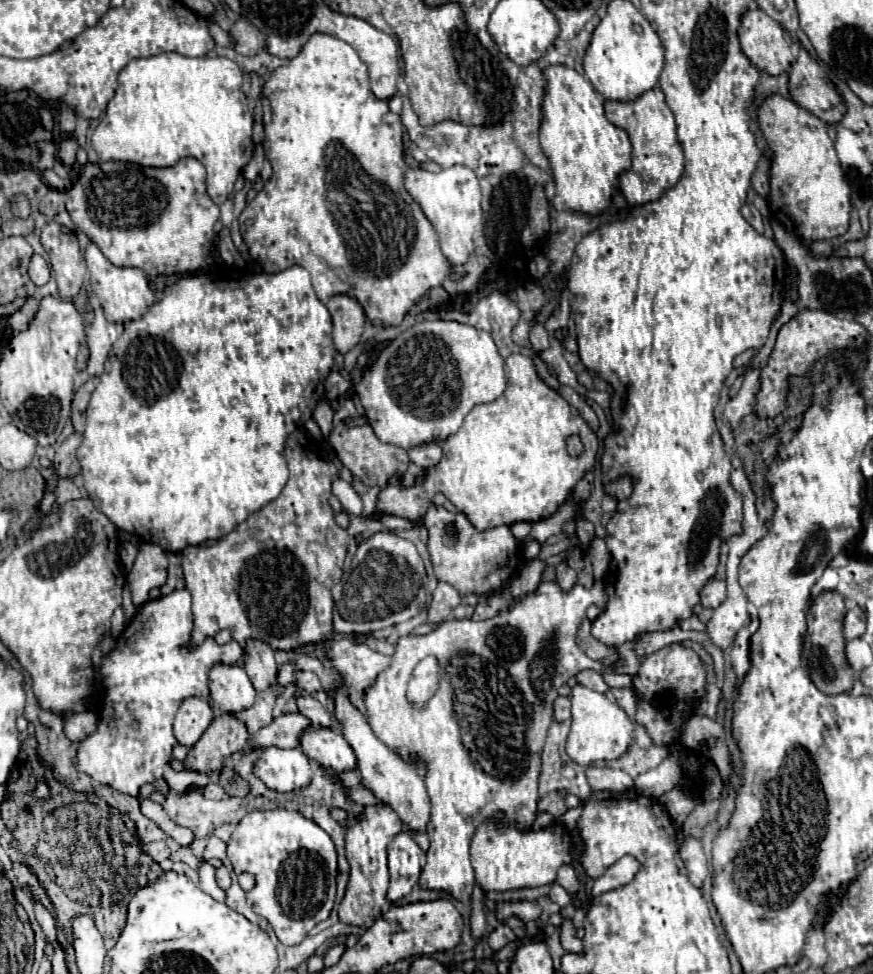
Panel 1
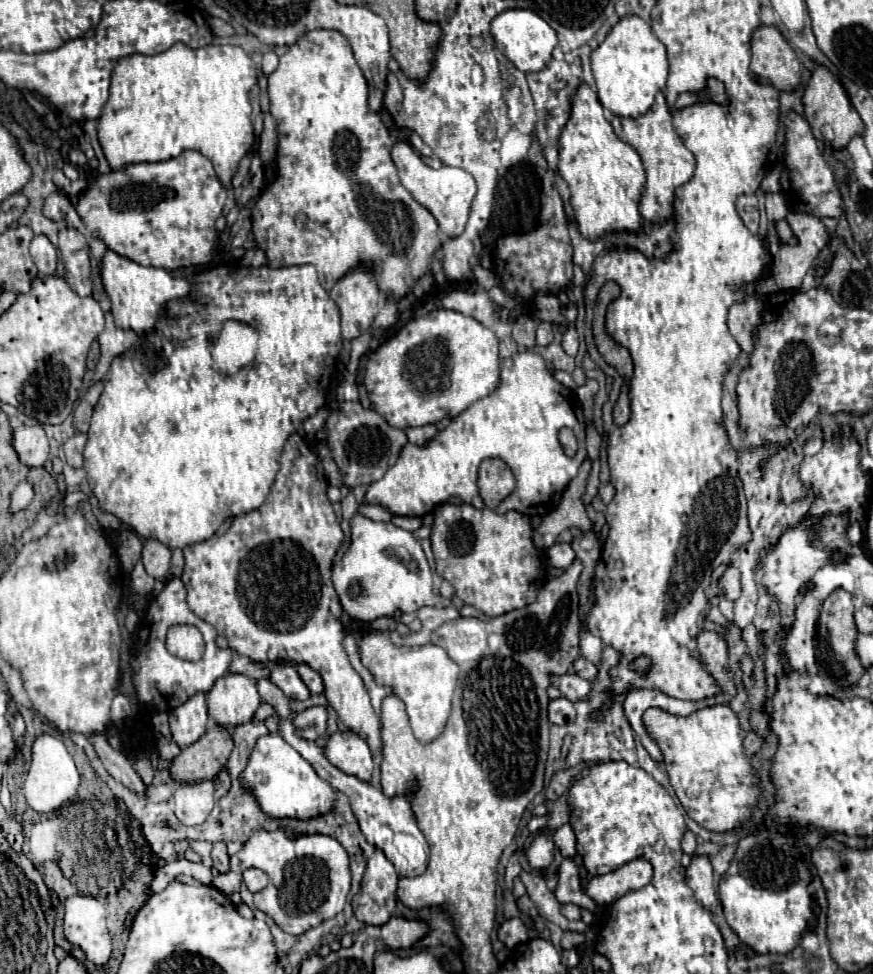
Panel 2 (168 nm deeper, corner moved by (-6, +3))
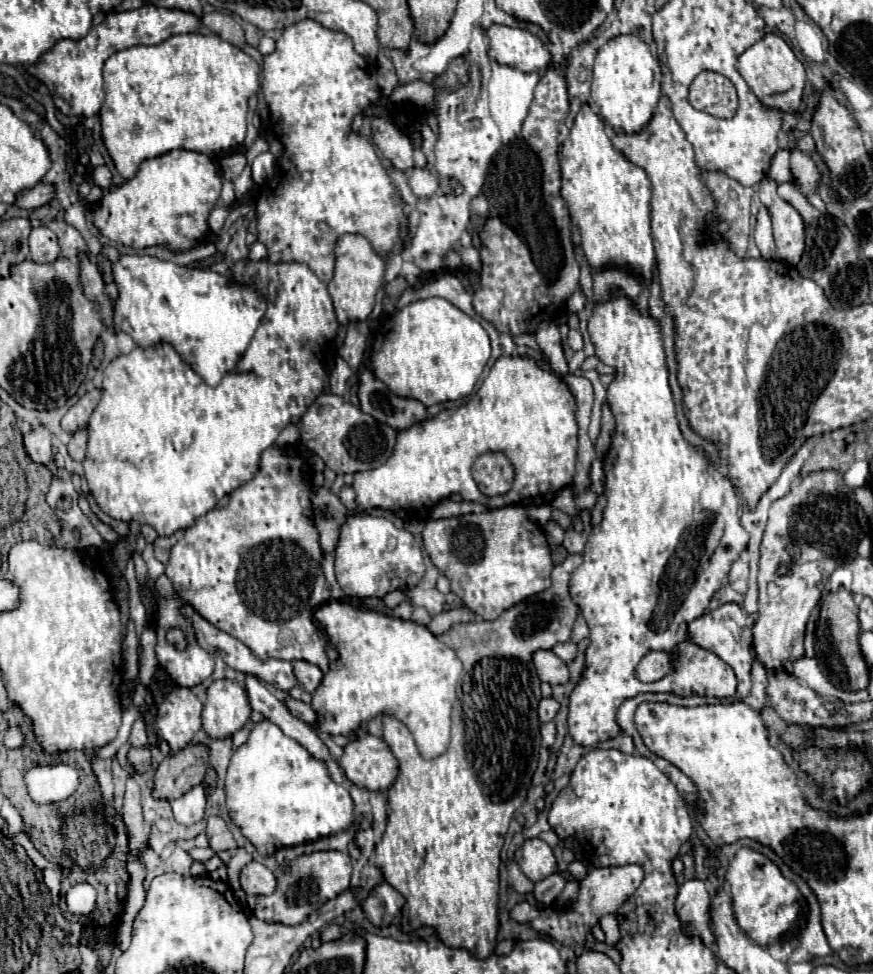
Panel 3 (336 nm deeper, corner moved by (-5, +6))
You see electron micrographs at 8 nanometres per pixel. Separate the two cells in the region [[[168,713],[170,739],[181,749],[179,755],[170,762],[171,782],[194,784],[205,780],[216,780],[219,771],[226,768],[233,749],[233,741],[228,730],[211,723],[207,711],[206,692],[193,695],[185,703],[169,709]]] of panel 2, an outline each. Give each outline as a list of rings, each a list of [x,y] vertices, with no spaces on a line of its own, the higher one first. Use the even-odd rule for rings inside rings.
[[[206,692],[193,695],[185,703],[169,709],[170,739],[179,745],[180,749],[192,745],[199,740],[211,726],[207,711]]]
[[[211,723],[199,740],[188,745],[171,761],[170,780],[178,784],[216,780],[233,749],[230,732]]]

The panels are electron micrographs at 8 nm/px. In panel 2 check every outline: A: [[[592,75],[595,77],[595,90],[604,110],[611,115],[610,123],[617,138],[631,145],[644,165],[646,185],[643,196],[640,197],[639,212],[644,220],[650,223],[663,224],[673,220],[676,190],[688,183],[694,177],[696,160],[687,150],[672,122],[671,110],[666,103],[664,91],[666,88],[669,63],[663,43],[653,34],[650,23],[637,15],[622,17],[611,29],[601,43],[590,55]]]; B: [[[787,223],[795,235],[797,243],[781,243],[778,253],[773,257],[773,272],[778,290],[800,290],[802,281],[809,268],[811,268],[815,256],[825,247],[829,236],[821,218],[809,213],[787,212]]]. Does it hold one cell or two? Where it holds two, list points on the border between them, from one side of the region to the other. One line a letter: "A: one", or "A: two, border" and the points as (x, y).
A: two, border (663, 91), (654, 96), (650, 107), (639, 116), (611, 116)
B: one

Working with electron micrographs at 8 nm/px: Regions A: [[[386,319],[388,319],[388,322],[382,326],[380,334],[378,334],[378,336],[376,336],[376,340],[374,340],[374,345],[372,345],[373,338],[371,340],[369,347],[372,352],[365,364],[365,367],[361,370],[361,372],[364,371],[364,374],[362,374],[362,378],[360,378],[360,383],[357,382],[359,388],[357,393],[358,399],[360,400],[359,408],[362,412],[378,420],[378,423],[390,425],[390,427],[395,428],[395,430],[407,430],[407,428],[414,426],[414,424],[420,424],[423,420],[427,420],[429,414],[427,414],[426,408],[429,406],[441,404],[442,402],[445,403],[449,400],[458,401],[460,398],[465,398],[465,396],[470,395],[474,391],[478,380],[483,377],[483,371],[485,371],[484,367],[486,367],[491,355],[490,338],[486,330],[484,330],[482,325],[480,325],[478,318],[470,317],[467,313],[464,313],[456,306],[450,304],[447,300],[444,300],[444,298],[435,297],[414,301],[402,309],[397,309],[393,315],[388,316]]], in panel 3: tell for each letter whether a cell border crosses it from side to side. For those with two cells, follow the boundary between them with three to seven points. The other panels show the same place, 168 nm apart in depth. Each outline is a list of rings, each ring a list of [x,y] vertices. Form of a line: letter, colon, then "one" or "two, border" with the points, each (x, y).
A: two, border (364, 367), (397, 395), (418, 399), (426, 407)

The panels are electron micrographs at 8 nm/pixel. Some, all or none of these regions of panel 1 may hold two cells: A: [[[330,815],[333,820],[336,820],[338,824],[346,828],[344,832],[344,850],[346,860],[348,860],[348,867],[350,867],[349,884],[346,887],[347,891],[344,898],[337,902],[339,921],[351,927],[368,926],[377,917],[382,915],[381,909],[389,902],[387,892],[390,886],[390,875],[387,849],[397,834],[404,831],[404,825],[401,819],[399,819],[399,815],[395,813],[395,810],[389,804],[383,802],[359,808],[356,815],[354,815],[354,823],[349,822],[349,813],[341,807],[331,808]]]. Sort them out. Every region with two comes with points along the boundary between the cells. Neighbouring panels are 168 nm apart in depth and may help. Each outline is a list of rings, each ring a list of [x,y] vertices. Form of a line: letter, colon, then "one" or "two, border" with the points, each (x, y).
A: one

